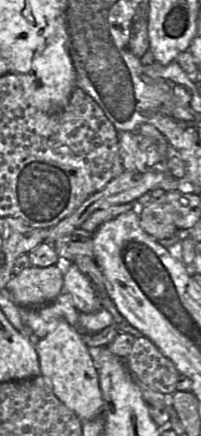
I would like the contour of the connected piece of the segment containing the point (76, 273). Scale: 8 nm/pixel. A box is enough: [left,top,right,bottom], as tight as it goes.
[64,262,100,313]

